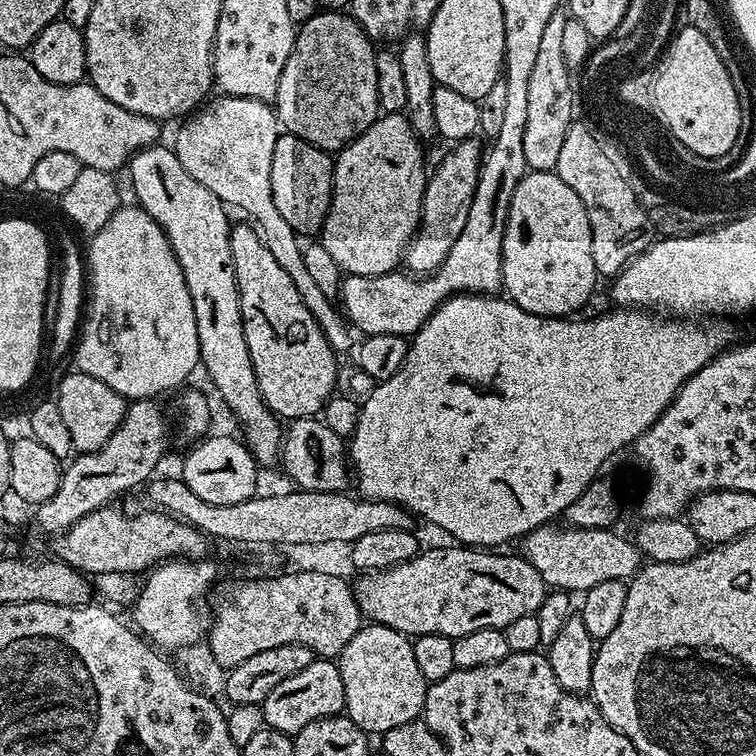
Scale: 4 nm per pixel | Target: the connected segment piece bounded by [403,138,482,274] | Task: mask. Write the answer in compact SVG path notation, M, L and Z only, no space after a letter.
M479 139L461 140L453 143L452 148L440 160L436 169L431 169L428 185L424 187L424 201L420 226L408 243L403 263L408 264L407 271L412 274L431 274L446 262L446 254L462 234L466 226L466 218L470 214L470 206L474 202L474 190L478 190L482 148Z

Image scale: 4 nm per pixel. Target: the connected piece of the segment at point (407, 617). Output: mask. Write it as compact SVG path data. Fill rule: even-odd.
M452 546L456 548L428 548L417 552L414 558L380 572L364 572L354 580L356 601L361 617L374 624L385 624L404 633L409 638L426 634L442 634L458 637L474 634L474 630L505 628L518 618L535 616L550 591L542 574L530 566L523 555L503 556L500 550L481 550L476 546Z

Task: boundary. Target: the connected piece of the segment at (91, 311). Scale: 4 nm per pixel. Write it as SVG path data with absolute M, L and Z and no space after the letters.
M121 206L117 208L116 213L106 222L106 226L102 226L100 232L91 237L92 245L88 248L88 256L86 252L86 272L90 277L90 295L87 297L86 311L82 316L82 327L74 344L75 367L81 372L90 374L90 378L98 378L98 382L106 382L106 386L110 386L110 390L114 390L128 402L160 398L163 392L168 392L171 388L177 387L176 389L179 389L185 383L183 380L200 364L198 326L194 322L194 302L190 298L190 290L186 286L182 266L178 262L166 234L161 230L160 223L154 218L150 218L150 214L146 214L144 208L131 207Z

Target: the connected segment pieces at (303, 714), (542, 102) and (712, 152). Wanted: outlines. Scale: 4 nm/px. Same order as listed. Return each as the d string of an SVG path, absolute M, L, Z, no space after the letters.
M313 659L306 670L298 670L298 674L290 674L274 690L270 690L263 702L264 723L269 728L295 734L315 720L327 716L338 716L344 712L344 691L342 690L342 674L339 667L331 659Z
M558 10L550 18L538 46L534 71L530 74L528 83L530 103L526 114L526 130L522 134L522 151L526 153L526 162L533 172L550 172L558 166L566 130L570 130L572 125L573 73L566 66L566 58L562 55L562 33L566 30L566 22L569 18L569 13L564 10Z
M684 26L678 32L667 41L658 64L655 111L664 119L660 120L671 138L689 147L694 154L727 157L740 140L740 99L736 87L706 34L691 26Z

